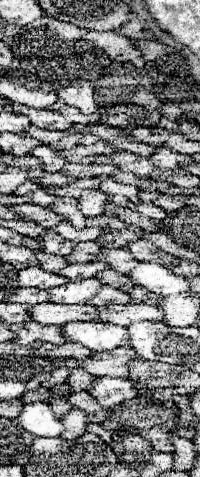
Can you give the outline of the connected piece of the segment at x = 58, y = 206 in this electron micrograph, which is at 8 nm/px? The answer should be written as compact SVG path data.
M57 197L57 200L49 208L55 210L57 214L65 216L75 228L85 228L85 216L81 214L81 210L77 207L78 204L75 205L76 202L77 200L74 198Z

